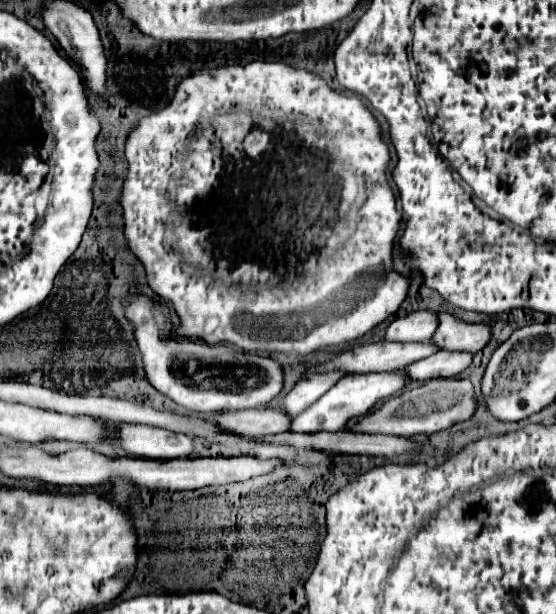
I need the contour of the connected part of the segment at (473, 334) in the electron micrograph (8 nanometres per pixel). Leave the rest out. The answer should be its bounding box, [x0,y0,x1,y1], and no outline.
[430,312,492,352]

